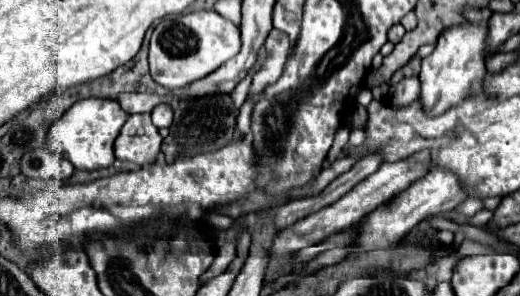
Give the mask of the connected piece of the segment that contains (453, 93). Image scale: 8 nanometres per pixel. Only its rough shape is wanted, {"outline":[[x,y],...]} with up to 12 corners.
{"outline":[[486,20],[440,34],[420,100],[438,116],[486,76]]}

